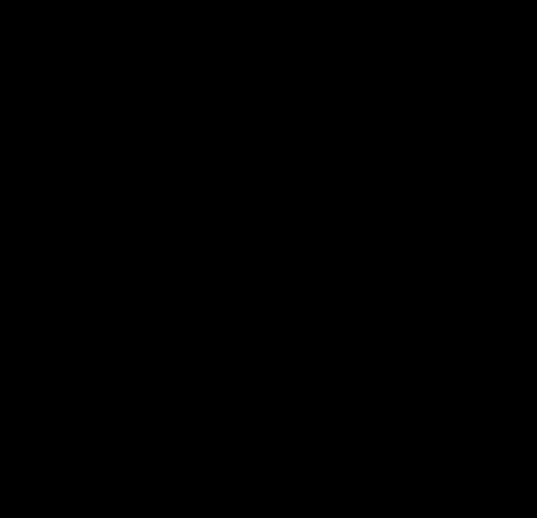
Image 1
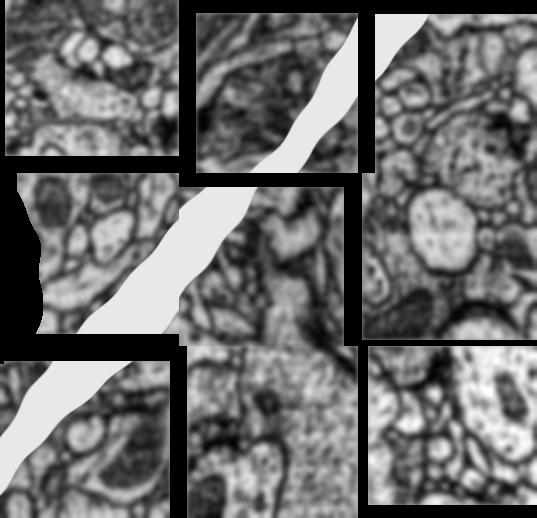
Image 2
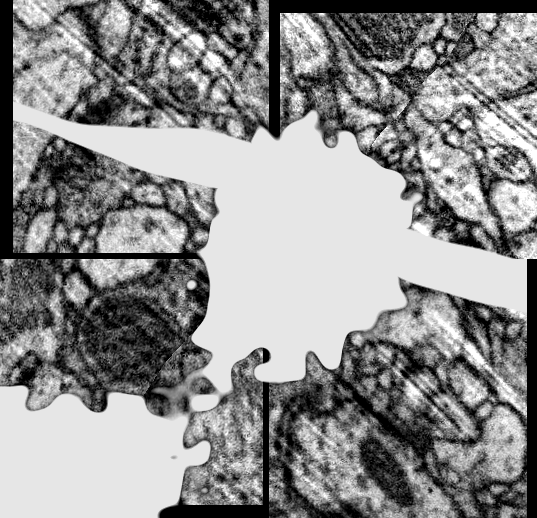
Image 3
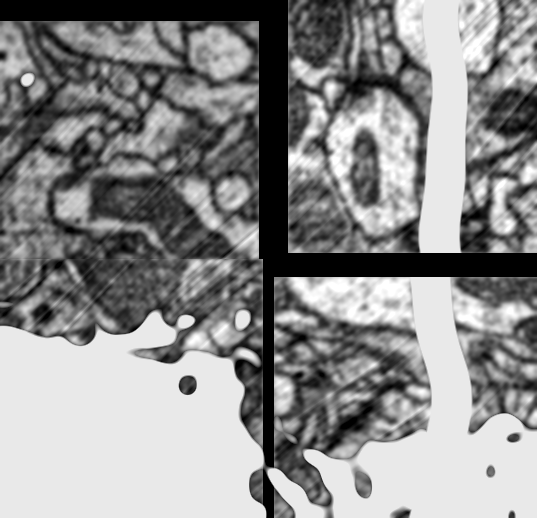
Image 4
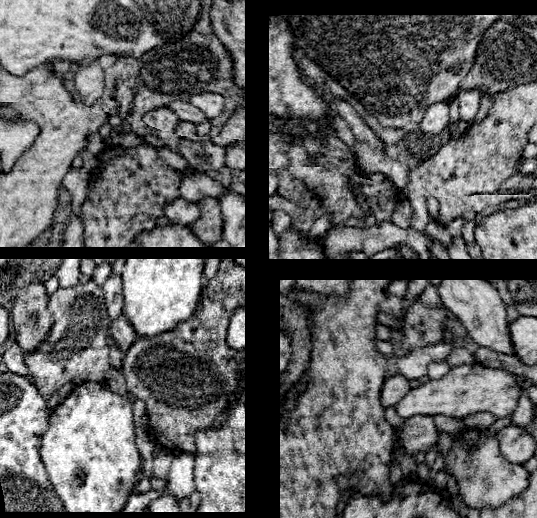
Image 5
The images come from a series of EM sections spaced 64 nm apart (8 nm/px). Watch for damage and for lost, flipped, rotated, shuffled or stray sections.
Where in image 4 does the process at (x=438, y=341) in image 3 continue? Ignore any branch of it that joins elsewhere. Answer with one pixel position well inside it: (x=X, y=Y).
(x=161, y=126)

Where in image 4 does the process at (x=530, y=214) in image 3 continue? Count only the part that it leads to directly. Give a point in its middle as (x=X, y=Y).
(x=212, y=49)

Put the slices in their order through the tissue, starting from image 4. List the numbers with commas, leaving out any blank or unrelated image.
4, 2, 5, 3

